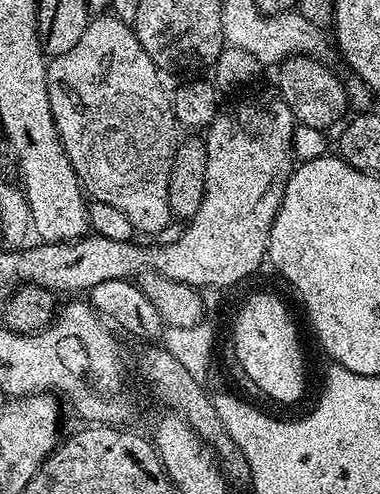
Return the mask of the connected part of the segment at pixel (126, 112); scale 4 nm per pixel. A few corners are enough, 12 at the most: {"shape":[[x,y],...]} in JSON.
{"shape":[[116,18],[48,61],[82,189],[138,233],[171,221],[179,125]]}

